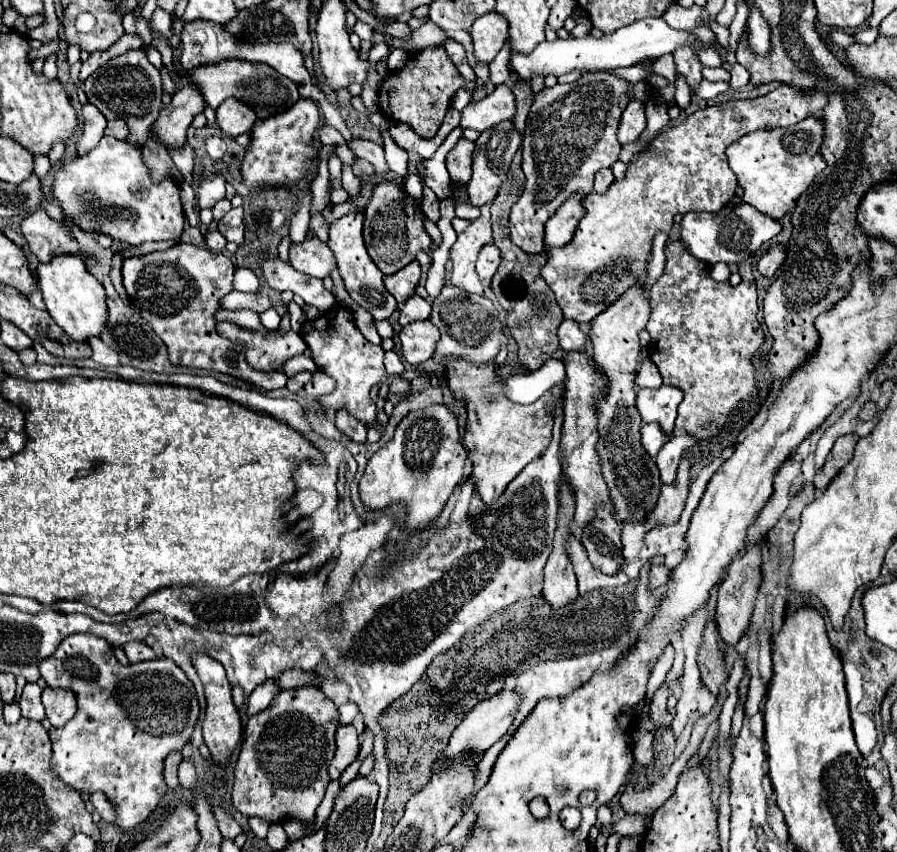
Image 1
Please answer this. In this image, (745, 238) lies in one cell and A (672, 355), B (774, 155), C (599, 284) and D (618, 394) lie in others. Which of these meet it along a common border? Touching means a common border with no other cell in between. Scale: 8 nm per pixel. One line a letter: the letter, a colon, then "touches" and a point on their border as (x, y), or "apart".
A: touches (692, 253)
B: touches (758, 210)
C: touches (704, 210)
D: apart

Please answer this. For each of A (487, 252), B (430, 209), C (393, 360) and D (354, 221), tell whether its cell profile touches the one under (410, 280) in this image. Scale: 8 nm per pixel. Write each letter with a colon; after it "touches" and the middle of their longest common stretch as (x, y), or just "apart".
A: apart
B: apart
C: apart
D: touches (389, 291)

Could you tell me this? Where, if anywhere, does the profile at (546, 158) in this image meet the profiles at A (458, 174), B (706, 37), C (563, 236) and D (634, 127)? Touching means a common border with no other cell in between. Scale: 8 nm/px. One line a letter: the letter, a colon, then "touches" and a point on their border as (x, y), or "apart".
A: apart
B: touches (594, 71)
C: touches (553, 215)
D: touches (619, 121)

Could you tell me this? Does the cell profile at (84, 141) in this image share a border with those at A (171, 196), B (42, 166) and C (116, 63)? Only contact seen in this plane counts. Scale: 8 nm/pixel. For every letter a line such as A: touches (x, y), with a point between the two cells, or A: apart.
A: touches (93, 146)
B: apart
C: touches (98, 110)

